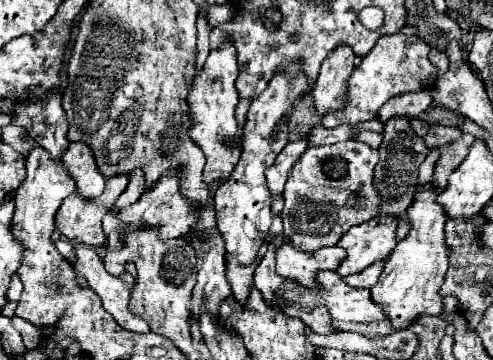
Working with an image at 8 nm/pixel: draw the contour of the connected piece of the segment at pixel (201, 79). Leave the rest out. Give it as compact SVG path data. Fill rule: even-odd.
M225 42L225 46L219 46L219 50L211 50L203 70L195 74L191 84L189 132L191 140L203 150L207 158L207 164L203 168L203 182L207 186L213 182L225 182L235 170L241 156L243 132L235 120L235 106L239 102L239 96L235 94L235 74L239 74L235 62L235 48L231 46L231 42Z

